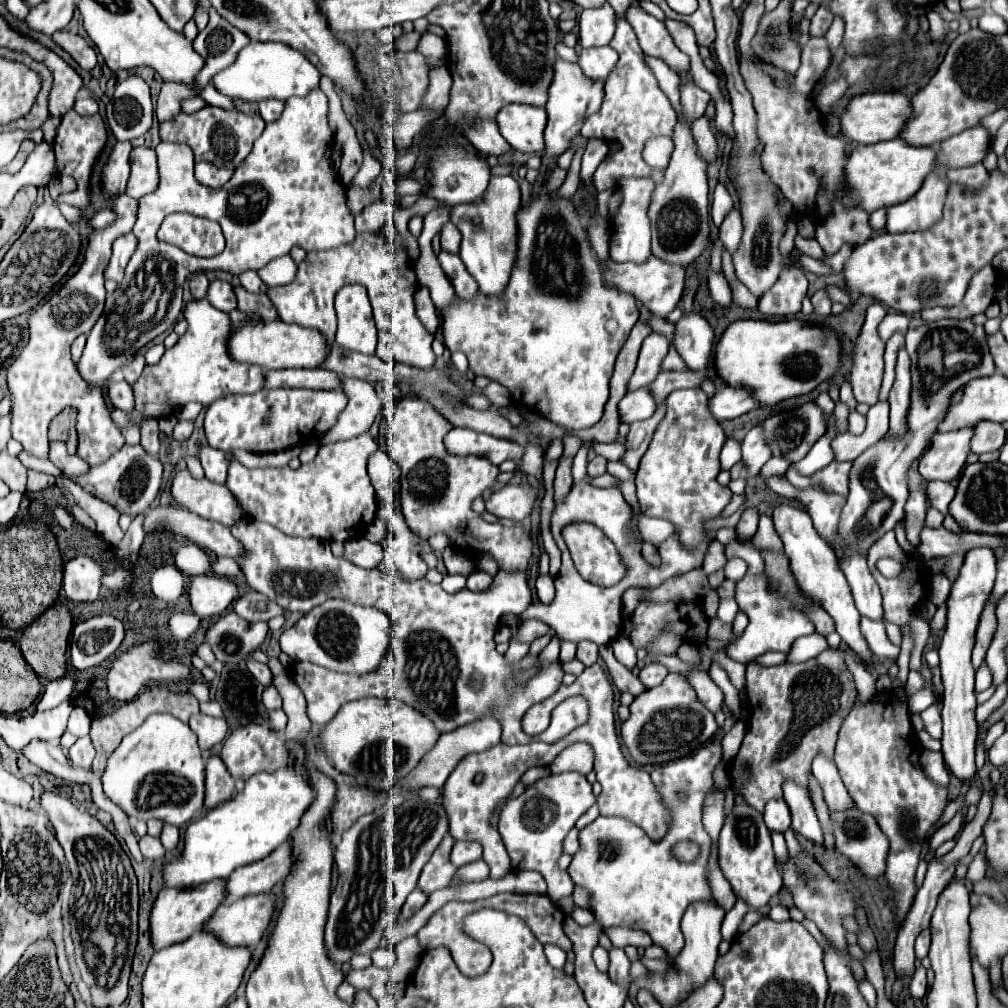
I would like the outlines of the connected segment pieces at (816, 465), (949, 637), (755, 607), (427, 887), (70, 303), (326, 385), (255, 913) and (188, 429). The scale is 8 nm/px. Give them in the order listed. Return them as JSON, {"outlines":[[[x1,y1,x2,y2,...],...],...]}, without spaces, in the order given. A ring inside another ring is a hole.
{"outlines":[[[832,417,832,423,830,423,826,435,810,449,810,453,808,453,802,461,798,461,798,463,794,465,794,467,798,469,798,473,804,476,811,476,814,475,816,471,824,469,824,465,832,463,832,461,834,461,834,451,832,451,832,447,830,447,830,441,832,441,834,437,836,437,836,423,834,423,834,417]],[[988,547,970,549,964,555,964,565,960,569,958,579,952,585,948,597,948,623,940,643,940,669,942,669,942,721,944,721,944,735,942,735,942,753,948,769,962,781,968,781,976,773,974,765,974,743,978,735,978,725,974,719,976,709,976,695,974,695,974,667,970,663,970,653,974,647,974,633,978,627,980,613,984,609,986,599,992,593,996,581,996,555]],[[760,515,760,525,756,535,750,539,750,543,732,543,726,545,726,558,739,557,748,563,748,571,746,575,736,583,736,601,740,605,740,611,746,613,748,617,748,627,744,629,742,637,736,639,734,643,730,643,726,647,726,655,734,661,740,663,750,663,752,659,768,653,768,651,782,651,788,653,792,643,808,633,814,633,814,623,808,619,806,613,802,613,800,609,794,607,794,601,790,597,780,595,772,585,770,585,770,577,766,575,764,569,764,559,760,555,760,551,770,549,770,551,784,551,782,549,782,541,774,529,774,523,770,517]],[[446,835,442,839,442,843,438,845,438,849,434,851,432,859,422,869,422,875,418,879,418,889,424,891,426,895,450,885,450,881,452,881,452,877,456,873,456,867,450,861,452,845,454,845,454,839,450,835]],[[120,195,112,209,118,213,116,223,108,229,92,231,80,271,68,279,66,285,62,285,62,289,46,303,34,307,30,315,30,341,8,367,8,387,14,397,12,437,20,441,34,457,48,459,48,425,68,405,78,409,76,454,91,467,108,461,108,457,112,457,112,453,124,445,120,427,110,417,104,387,84,381,70,355,70,345,78,337,78,323,94,323,94,317,98,317,104,309,104,269,112,255,112,241,132,231,136,221,136,201,132,201,132,197]],[[278,369,266,371,266,387,306,387,306,389,340,389,342,379,330,369]],[[260,893,260,895,246,895,242,899,236,899,232,903,224,903,214,917,206,923,206,929,212,929,220,937,220,941,228,941,228,945,258,945,264,931,270,925,272,913,274,913,276,897,272,893]],[[178,421,174,425,174,431,172,431,172,437,176,441,186,441,190,435,192,435,192,429,194,429,194,423,192,421]]]}

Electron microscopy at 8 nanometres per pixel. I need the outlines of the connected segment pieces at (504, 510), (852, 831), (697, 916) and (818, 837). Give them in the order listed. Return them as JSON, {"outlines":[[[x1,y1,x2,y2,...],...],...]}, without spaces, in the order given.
{"outlines":[[[506,485,494,491,486,501,486,509,496,517,506,517,514,521,524,521,538,499,538,489,532,485]],[[846,809,840,813,830,813,830,821,832,821,832,835,834,835,836,849,842,855,846,855,856,867,860,867,860,871,864,871,870,877,878,877,886,871,888,839,880,831,880,827,872,815,858,811,858,809]],[[714,901,690,905,682,919,682,933,684,933,686,945,684,945,682,953,674,959,674,967,690,979,692,989,702,987,714,975,714,963,718,959,718,945,722,941,722,935,720,935,722,919,724,919,724,909,720,905,716,905]],[[788,779,788,781,784,781,782,791,784,791,784,801,788,803,788,807,792,811,794,833,798,833,798,835,802,835,814,843,822,843,824,833,822,833,820,821,816,817,808,789]]]}

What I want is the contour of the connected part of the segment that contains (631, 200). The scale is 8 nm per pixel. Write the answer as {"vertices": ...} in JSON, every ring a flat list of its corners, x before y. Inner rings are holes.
{"vertices":[[620,179,618,187,622,191,622,205,618,215,612,221,612,243,610,243,610,257,618,263,630,261,637,264,645,262,650,251,650,221,648,221,648,201,654,189,652,179]]}

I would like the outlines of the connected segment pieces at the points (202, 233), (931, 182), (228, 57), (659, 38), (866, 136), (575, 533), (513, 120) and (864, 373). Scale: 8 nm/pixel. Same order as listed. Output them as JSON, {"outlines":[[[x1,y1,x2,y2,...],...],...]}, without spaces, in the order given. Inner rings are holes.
{"outlines":[[[172,213,172,217,166,217,157,238,196,257,214,257,224,251,224,235,220,225,190,213]],[[930,173,920,191,904,203,888,207,886,229,890,233,924,231,942,219,942,207,948,193,948,181]],[[210,7,208,13,208,27,194,39,196,51,204,57,204,61,208,61,208,65,204,65,204,73,200,73,200,85,204,85,204,81,210,81,218,71,232,65,240,49,250,43,248,35,224,21,224,17,220,17,214,7]],[[630,7,624,15,626,21,634,27,640,47,646,55,662,59,676,73,686,73,690,69,690,57,676,47,672,35,662,21,648,15,640,7]],[[878,91,878,93,856,95,850,101,846,113,840,117,840,123,842,123,842,133,848,139,870,145,878,141,896,139,900,135,900,129,904,129,904,125,908,123,910,115,912,115,910,97,906,97,900,91]],[[568,525,566,545,580,575,592,583,616,583,624,577,624,563,612,543,594,525]],[[522,103,504,105,496,115,502,137,522,153,540,153,544,149,546,109]],[[872,303,866,313,864,327,854,347,854,365,850,371,850,383,858,403,874,405,884,373,884,341,878,337,878,325,886,317,882,303]]]}

